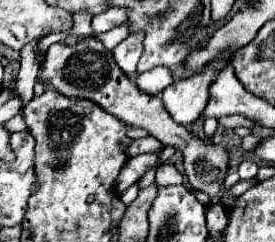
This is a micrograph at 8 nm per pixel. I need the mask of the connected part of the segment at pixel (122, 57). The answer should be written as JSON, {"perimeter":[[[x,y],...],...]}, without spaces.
{"perimeter":[[[130,34],[126,40],[122,40],[114,50],[114,60],[116,64],[120,66],[120,70],[126,74],[126,76],[132,76],[136,72],[136,64],[138,64],[138,58],[142,54],[142,38],[140,34]]]}

